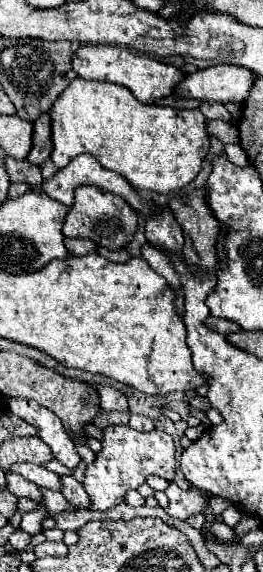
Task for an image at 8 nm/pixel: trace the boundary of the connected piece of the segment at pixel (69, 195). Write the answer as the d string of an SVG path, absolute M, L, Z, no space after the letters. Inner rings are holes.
M80 154L76 156L70 166L58 170L52 178L42 182L42 190L52 198L58 200L66 206L72 206L72 198L74 198L74 190L78 186L84 184L92 184L104 192L110 190L110 194L122 196L124 200L130 202L130 206L134 206L136 210L140 210L144 214L144 218L150 216L150 208L154 208L152 204L144 202L138 198L138 194L134 192L134 188L116 172L110 172L106 168L100 166L98 160L94 160L94 156L90 154Z

